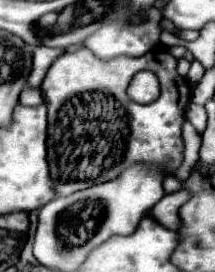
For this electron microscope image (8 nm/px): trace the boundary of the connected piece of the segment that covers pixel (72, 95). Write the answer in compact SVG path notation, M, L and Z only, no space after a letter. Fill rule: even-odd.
M78 49L74 53L60 55L48 69L42 81L44 101L48 105L48 167L50 177L54 181L56 195L72 195L80 189L86 189L94 183L104 183L122 173L126 165L134 161L150 163L150 159L160 159L166 173L174 173L182 163L182 123L186 121L184 113L190 103L190 83L178 75L176 59L166 51L150 51L142 57L114 57L114 59L98 59L90 49ZM138 71L152 71L160 81L160 97L154 103L140 105L128 99L126 87Z

